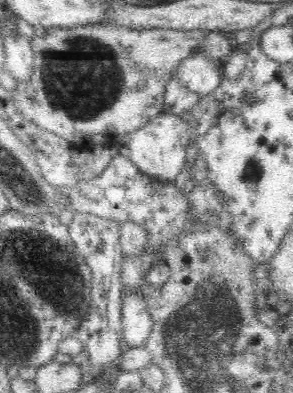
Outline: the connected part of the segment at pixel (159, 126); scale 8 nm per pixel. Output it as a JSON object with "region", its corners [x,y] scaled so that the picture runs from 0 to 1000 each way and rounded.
{"region":[[[553,288],[491,323],[440,338],[440,346],[420,346],[399,372],[410,392],[437,402],[491,448],[549,466],[614,466],[618,438],[635,422],[631,392],[645,359],[635,310],[608,293]]]}

